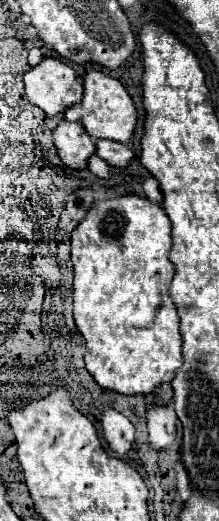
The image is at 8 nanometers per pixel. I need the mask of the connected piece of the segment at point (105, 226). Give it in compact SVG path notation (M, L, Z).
M134 193L96 201L72 231L70 253L74 265L74 321L86 341L86 369L104 389L126 395L152 393L160 383L170 381L174 371L180 367L180 317L168 293L176 273L176 267L168 257L170 251L172 225L168 215L158 203Z

